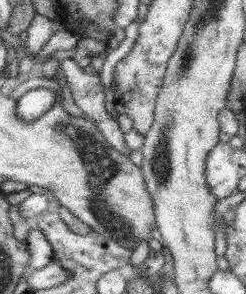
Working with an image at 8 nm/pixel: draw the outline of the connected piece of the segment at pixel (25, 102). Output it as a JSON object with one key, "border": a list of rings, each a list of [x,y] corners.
{"border":[[[49,88],[29,90],[19,99],[18,114],[27,123],[38,120],[59,103],[61,94]]]}

